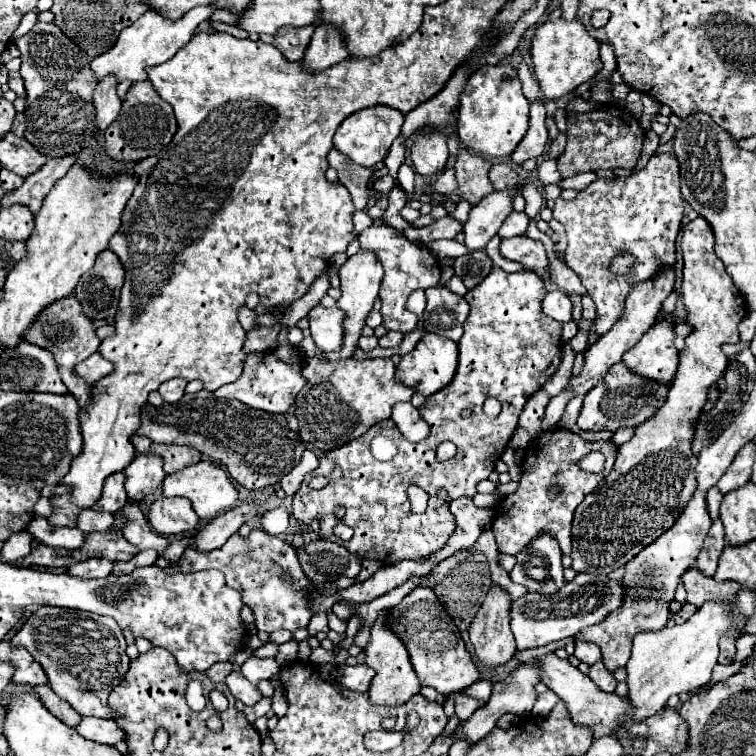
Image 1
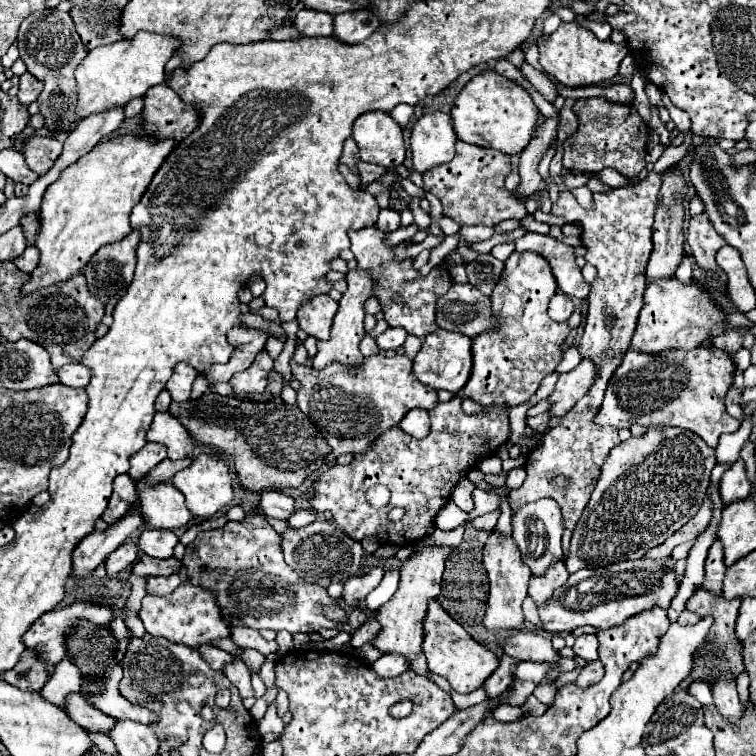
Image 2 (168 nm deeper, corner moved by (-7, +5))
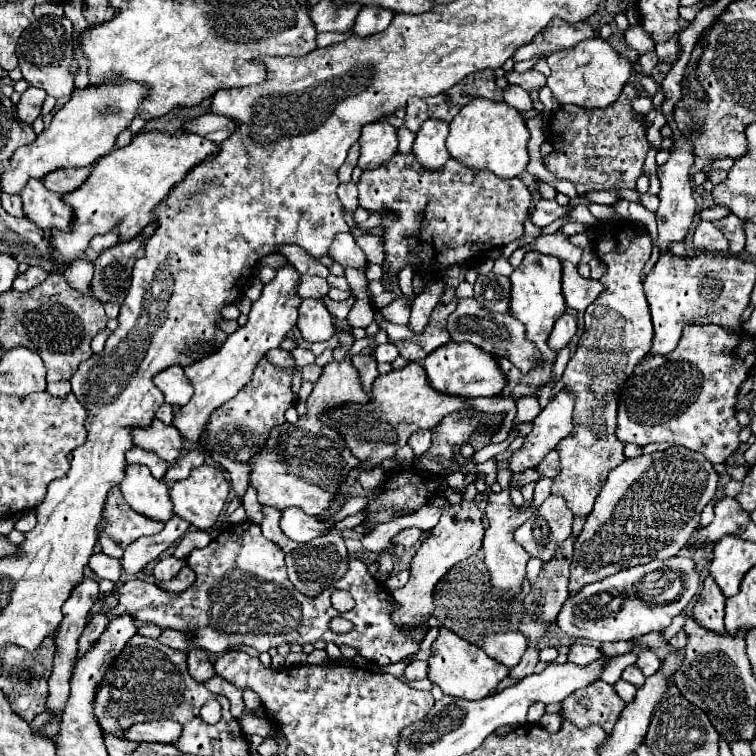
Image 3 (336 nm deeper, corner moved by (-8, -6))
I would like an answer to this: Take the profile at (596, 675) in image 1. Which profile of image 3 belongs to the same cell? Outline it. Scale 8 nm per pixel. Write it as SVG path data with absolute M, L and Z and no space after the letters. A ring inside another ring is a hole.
M599 679L573 691L563 701L563 715L581 729L599 723L607 733L611 733L623 707L625 701L615 693L615 689Z

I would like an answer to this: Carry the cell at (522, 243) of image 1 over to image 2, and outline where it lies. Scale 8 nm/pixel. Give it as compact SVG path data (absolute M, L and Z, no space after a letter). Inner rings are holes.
M526 234L520 240L516 240L516 250L524 252L524 250L532 250L536 254L546 256L546 260L552 266L554 278L558 282L558 288L570 296L570 298L578 298L584 300L590 292L590 284L582 278L582 272L576 264L576 256L574 256L574 248L566 246L558 240L554 240L552 236L542 236L542 234Z

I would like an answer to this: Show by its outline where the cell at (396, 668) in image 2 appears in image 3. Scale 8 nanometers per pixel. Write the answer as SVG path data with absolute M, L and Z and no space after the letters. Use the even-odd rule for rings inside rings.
M413 661L413 663L409 663L409 665L405 667L403 677L405 677L407 681L415 681L415 679L427 677L427 661Z

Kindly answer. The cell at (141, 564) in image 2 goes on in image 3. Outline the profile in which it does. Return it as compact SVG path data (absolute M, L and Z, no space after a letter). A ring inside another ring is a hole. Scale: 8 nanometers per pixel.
M185 565L181 571L179 571L179 575L175 577L175 579L171 579L171 581L153 581L155 585L159 585L159 587L163 587L163 589L171 589L173 593L179 593L179 591L183 591L183 589L187 589L191 583L195 581L195 573Z

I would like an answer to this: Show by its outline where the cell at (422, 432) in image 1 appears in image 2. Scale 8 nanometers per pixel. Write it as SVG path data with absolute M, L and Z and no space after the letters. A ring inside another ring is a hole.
M418 408L410 410L404 416L404 420L400 422L400 428L412 438L424 438L430 432L430 416L428 416L428 412L422 412Z

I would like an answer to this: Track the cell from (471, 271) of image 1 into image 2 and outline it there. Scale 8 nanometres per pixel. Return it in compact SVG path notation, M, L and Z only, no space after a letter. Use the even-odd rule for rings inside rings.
M480 254L476 258L476 262L472 262L472 264L466 266L470 284L476 286L478 290L482 290L486 296L492 294L494 286L500 280L502 270L504 270L504 262L496 260L492 254Z

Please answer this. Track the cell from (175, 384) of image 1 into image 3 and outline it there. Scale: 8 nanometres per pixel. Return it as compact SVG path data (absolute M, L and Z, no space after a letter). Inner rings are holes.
M173 365L165 371L161 371L159 375L155 375L155 385L163 391L165 401L173 407L183 407L189 403L191 395L193 395L193 387L191 381L187 379L183 367Z

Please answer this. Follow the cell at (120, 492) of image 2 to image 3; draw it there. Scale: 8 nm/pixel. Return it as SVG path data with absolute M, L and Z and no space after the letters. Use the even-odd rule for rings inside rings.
M115 487L107 495L99 543L101 543L105 555L119 559L123 555L125 547L129 543L133 543L137 537L155 535L163 527L165 527L165 523L153 521L145 515L131 511L131 507L127 507L119 487Z

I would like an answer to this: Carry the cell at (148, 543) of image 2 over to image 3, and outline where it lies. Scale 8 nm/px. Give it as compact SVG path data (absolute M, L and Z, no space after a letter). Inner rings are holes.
M167 557L167 559L157 561L157 565L155 565L155 569L153 569L153 575L155 575L155 579L161 579L161 581L173 579L173 577L181 571L181 567L185 567L185 561L183 561L183 559Z

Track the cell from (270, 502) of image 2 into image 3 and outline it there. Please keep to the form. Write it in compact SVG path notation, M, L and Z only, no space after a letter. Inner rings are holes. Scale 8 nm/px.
M287 507L281 511L281 521L279 521L283 533L299 543L311 541L315 535L323 535L327 529L319 523L317 517L307 515L305 511L299 511L297 507Z

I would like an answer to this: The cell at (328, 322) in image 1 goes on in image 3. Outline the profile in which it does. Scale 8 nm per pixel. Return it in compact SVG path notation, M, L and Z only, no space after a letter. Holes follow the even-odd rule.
M305 299L299 305L297 329L301 331L301 337L307 343L327 341L327 339L331 339L335 335L333 315L327 311L327 307L323 305L323 301Z

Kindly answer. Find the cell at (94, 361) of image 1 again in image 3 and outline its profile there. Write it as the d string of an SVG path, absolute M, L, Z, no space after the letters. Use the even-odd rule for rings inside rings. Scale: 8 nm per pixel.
M69 381L49 383L49 385L47 385L47 391L49 391L51 395L55 395L55 397L65 397L65 395L71 393L71 385L69 385Z

